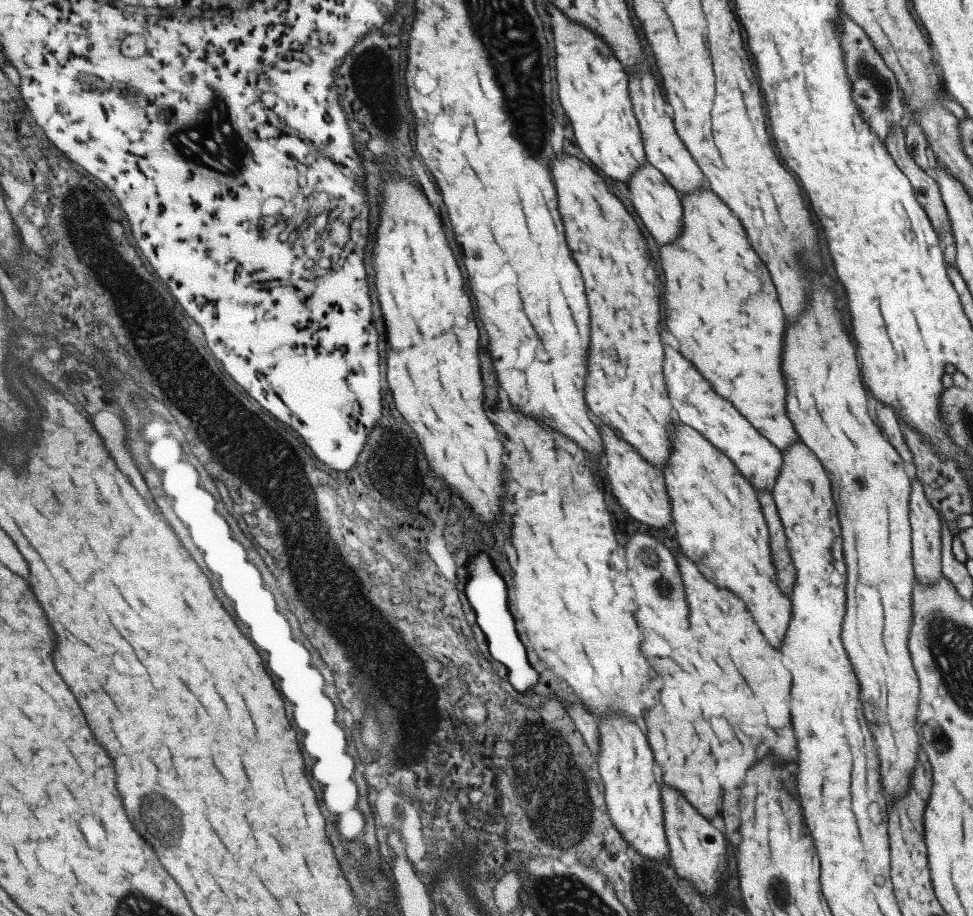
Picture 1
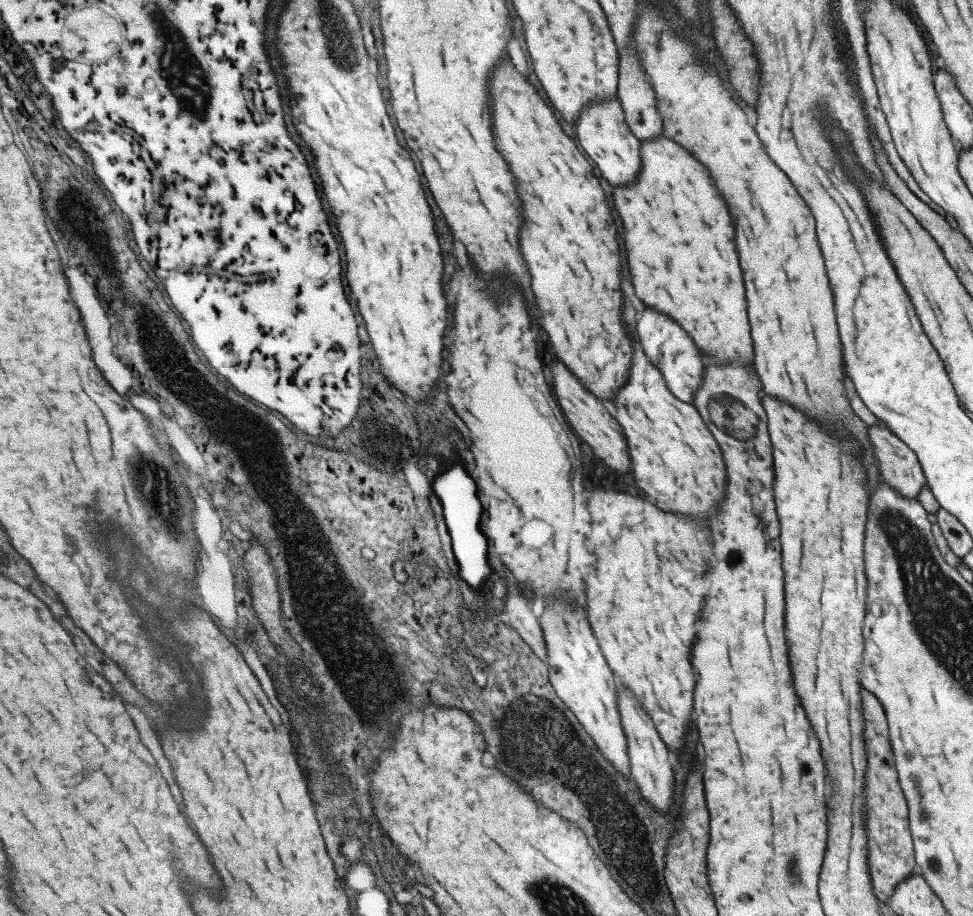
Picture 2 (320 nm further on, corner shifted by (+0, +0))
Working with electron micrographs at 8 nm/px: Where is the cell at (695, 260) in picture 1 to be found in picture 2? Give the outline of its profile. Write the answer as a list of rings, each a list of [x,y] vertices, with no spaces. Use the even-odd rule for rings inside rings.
[[[663,136],[640,140],[641,166],[633,184],[611,192],[613,208],[621,218],[621,242],[635,296],[659,314],[675,320],[689,335],[701,356],[713,357],[718,365],[737,361],[752,366],[753,352],[745,316],[743,280],[733,244],[733,222],[708,170],[684,148]]]

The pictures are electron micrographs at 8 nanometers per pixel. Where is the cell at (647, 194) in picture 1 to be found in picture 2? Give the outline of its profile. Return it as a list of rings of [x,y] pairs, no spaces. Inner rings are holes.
[[[615,99],[593,101],[587,105],[574,120],[573,128],[583,152],[595,162],[599,174],[611,184],[629,184],[641,166],[638,141],[629,130],[624,119],[624,112]]]

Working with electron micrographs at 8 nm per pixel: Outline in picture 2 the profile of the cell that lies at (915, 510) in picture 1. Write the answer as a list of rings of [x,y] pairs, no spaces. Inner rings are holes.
[[[884,425],[867,426],[866,437],[881,480],[901,496],[917,501],[925,479],[915,453]]]

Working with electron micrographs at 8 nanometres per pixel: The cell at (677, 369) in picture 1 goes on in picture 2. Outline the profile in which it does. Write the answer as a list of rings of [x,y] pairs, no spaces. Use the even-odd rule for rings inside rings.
[[[645,308],[641,318],[634,327],[639,346],[645,356],[661,373],[663,382],[669,392],[681,400],[692,405],[693,393],[703,380],[702,357],[698,348],[693,344],[689,335],[673,319],[659,314],[651,308]]]

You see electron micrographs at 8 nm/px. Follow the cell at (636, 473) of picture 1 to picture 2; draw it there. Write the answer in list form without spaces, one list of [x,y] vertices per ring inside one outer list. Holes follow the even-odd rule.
[[[556,359],[550,360],[549,372],[551,372],[551,384],[555,402],[562,410],[566,422],[573,430],[573,433],[581,438],[593,452],[603,460],[605,466],[609,466],[617,474],[630,473],[630,462],[626,451],[625,437],[621,427],[609,413],[609,407],[596,396],[593,396],[583,385],[573,378],[573,374],[565,368],[562,362]]]

